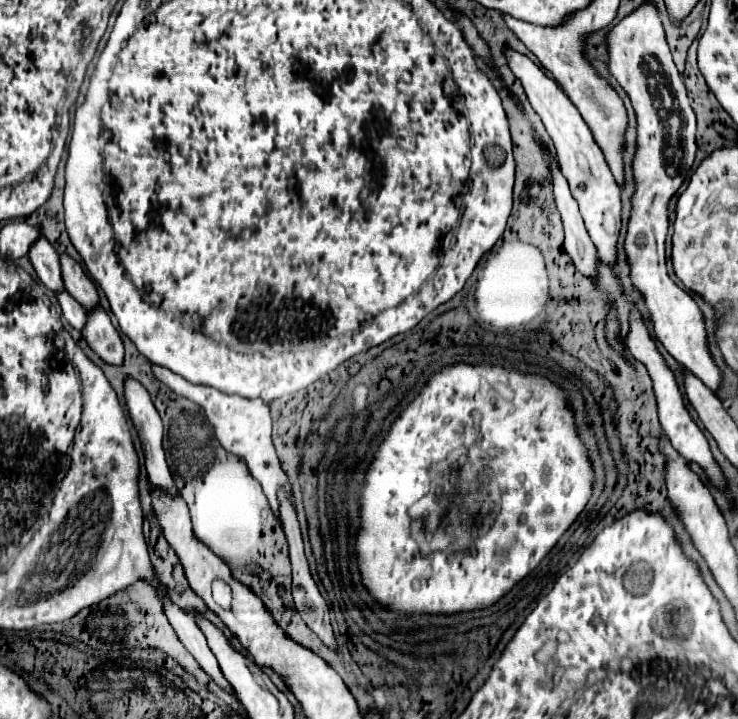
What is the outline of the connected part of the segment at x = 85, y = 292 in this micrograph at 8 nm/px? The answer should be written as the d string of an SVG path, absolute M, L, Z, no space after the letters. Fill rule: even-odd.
M60 255L62 259L62 277L66 283L66 291L86 309L92 311L100 305L100 297L98 291L94 287L94 283L86 277L86 273L82 271L82 267L68 255Z

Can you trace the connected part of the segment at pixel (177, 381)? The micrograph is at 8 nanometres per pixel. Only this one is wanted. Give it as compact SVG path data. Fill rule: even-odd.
M154 365L154 375L162 383L166 383L172 391L176 391L178 395L184 395L186 399L192 399L194 403L198 403L206 411L206 419L214 427L216 439L222 443L222 447L226 451L246 459L250 473L260 481L264 493L270 501L270 507L274 509L274 513L278 517L278 497L276 497L278 485L282 485L290 497L292 497L292 491L290 491L288 477L280 467L280 461L276 457L276 451L274 451L274 445L270 439L270 409L268 409L268 405L260 399L242 399L238 395L226 395L214 387L188 383L180 375L176 375L164 367L158 367L158 365Z

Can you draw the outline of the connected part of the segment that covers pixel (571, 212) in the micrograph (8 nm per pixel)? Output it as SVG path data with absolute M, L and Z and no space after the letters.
M550 157L550 167L552 167L552 177L554 177L554 195L556 195L556 205L564 221L564 231L566 231L566 241L564 249L572 257L574 267L586 275L592 283L598 283L598 253L596 247L584 227L584 221L578 211L578 203L574 201L566 177L560 173L558 161Z

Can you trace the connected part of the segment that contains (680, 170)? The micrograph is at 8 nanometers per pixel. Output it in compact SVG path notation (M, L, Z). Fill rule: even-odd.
M646 3L638 7L632 15L622 19L608 35L608 51L610 51L610 71L618 79L618 83L628 93L632 107L638 117L638 151L634 159L634 175L636 175L636 195L632 199L632 217L628 223L628 235L626 235L626 253L630 259L630 279L634 287L644 295L646 307L650 311L652 323L654 323L654 335L658 341L666 347L666 351L682 363L692 375L696 375L706 387L710 387L714 393L722 389L722 371L714 363L710 349L708 349L708 335L704 327L704 315L690 293L680 289L666 271L666 255L664 255L664 241L668 235L668 205L670 199L676 195L676 191L682 187L686 173L690 171L694 157L696 157L696 115L690 107L684 81L672 61L664 29L658 17L658 11L654 5Z

